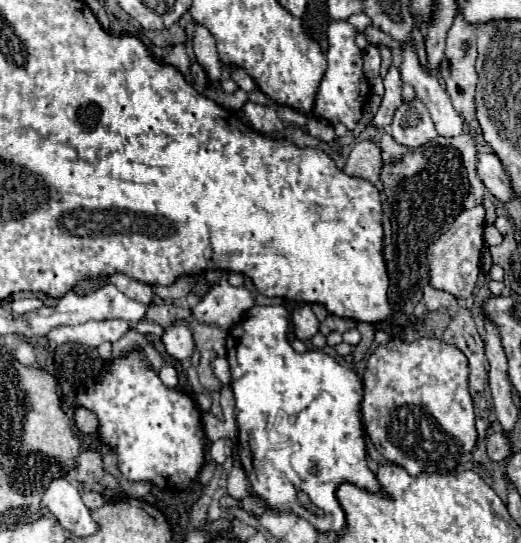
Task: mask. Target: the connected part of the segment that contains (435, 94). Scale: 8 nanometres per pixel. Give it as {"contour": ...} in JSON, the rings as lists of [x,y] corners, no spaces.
{"contour":[[[412,44],[402,48],[400,74],[402,74],[402,82],[412,84],[416,90],[416,96],[428,106],[440,136],[452,138],[452,136],[462,134],[464,122],[452,108],[450,96],[440,86],[440,80],[432,72],[428,72],[424,66],[418,64],[418,56]]]}

